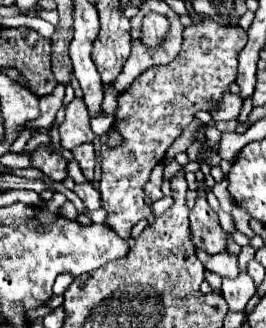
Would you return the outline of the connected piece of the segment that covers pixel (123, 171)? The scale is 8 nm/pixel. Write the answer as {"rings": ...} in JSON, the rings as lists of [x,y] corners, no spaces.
{"rings":[[[203,20],[185,28],[183,48],[179,56],[167,66],[153,66],[145,70],[129,90],[117,96],[115,130],[123,134],[123,142],[115,148],[107,146],[107,134],[101,136],[101,206],[107,210],[107,226],[121,238],[129,238],[131,228],[151,216],[145,204],[143,186],[151,170],[161,164],[167,148],[183,134],[193,122],[195,112],[213,110],[219,98],[229,92],[237,78],[237,52],[245,46],[247,32],[241,26],[219,26],[217,22]]]}

